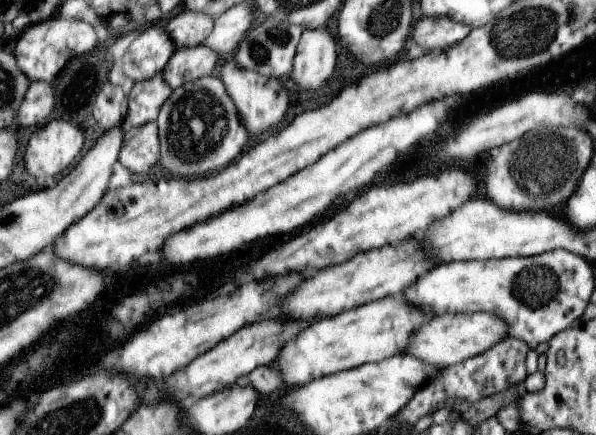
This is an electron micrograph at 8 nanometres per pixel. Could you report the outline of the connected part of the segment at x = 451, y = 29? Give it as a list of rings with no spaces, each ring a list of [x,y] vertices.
[[[421,16],[412,26],[412,40],[426,52],[460,42],[470,32],[464,23],[453,21],[448,17]]]

